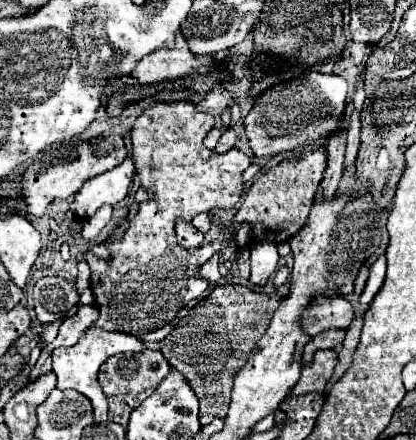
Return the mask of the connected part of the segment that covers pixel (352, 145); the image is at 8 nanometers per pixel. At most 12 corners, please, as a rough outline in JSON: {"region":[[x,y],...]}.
{"region":[[354,110],[347,131],[345,171],[355,163],[360,146],[360,113]]}

